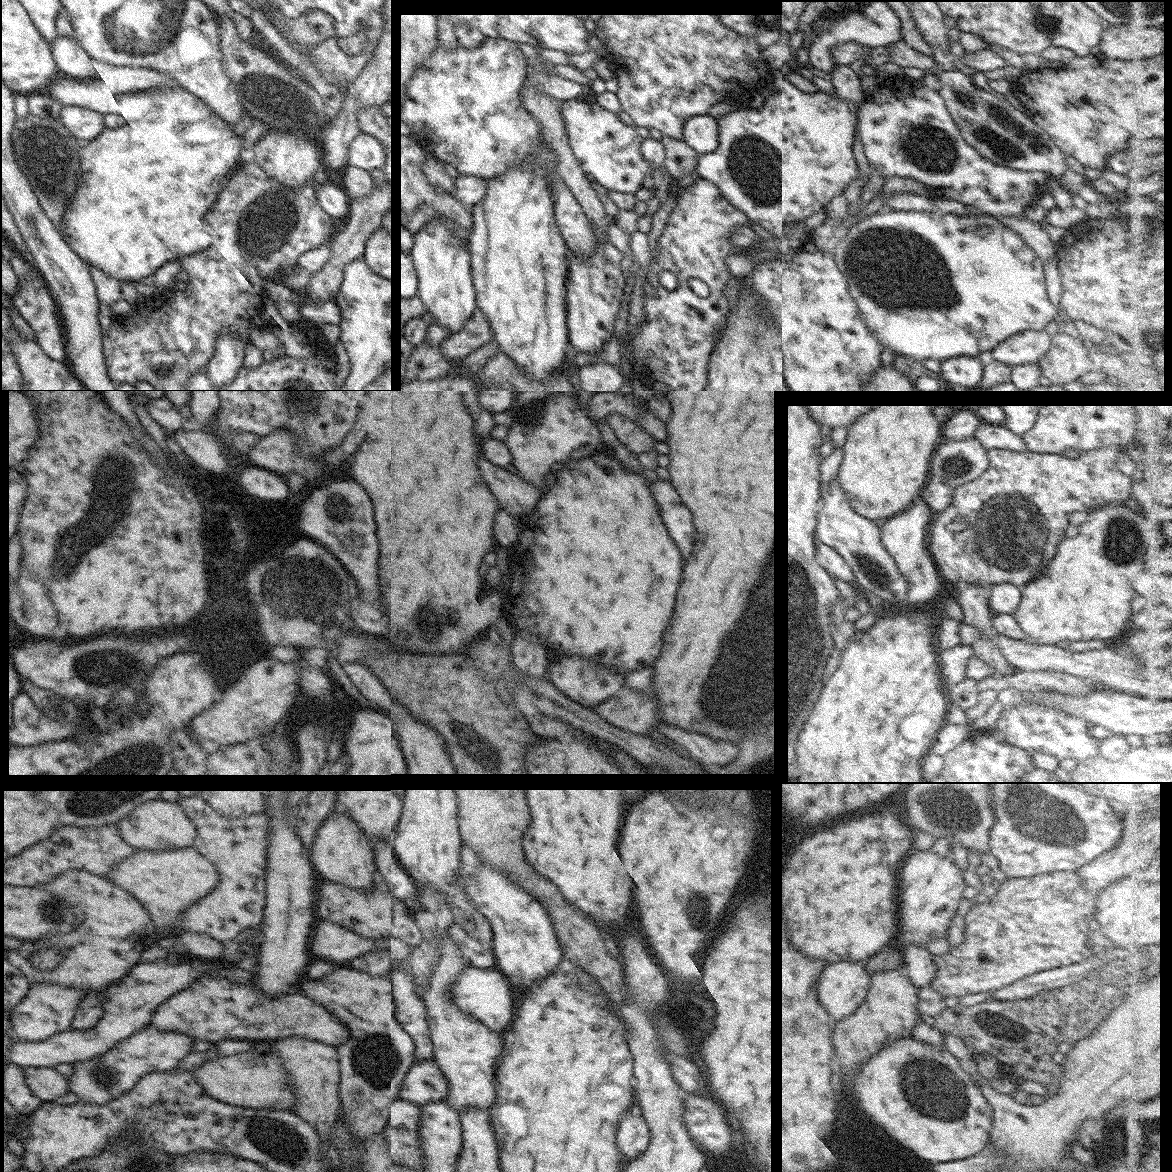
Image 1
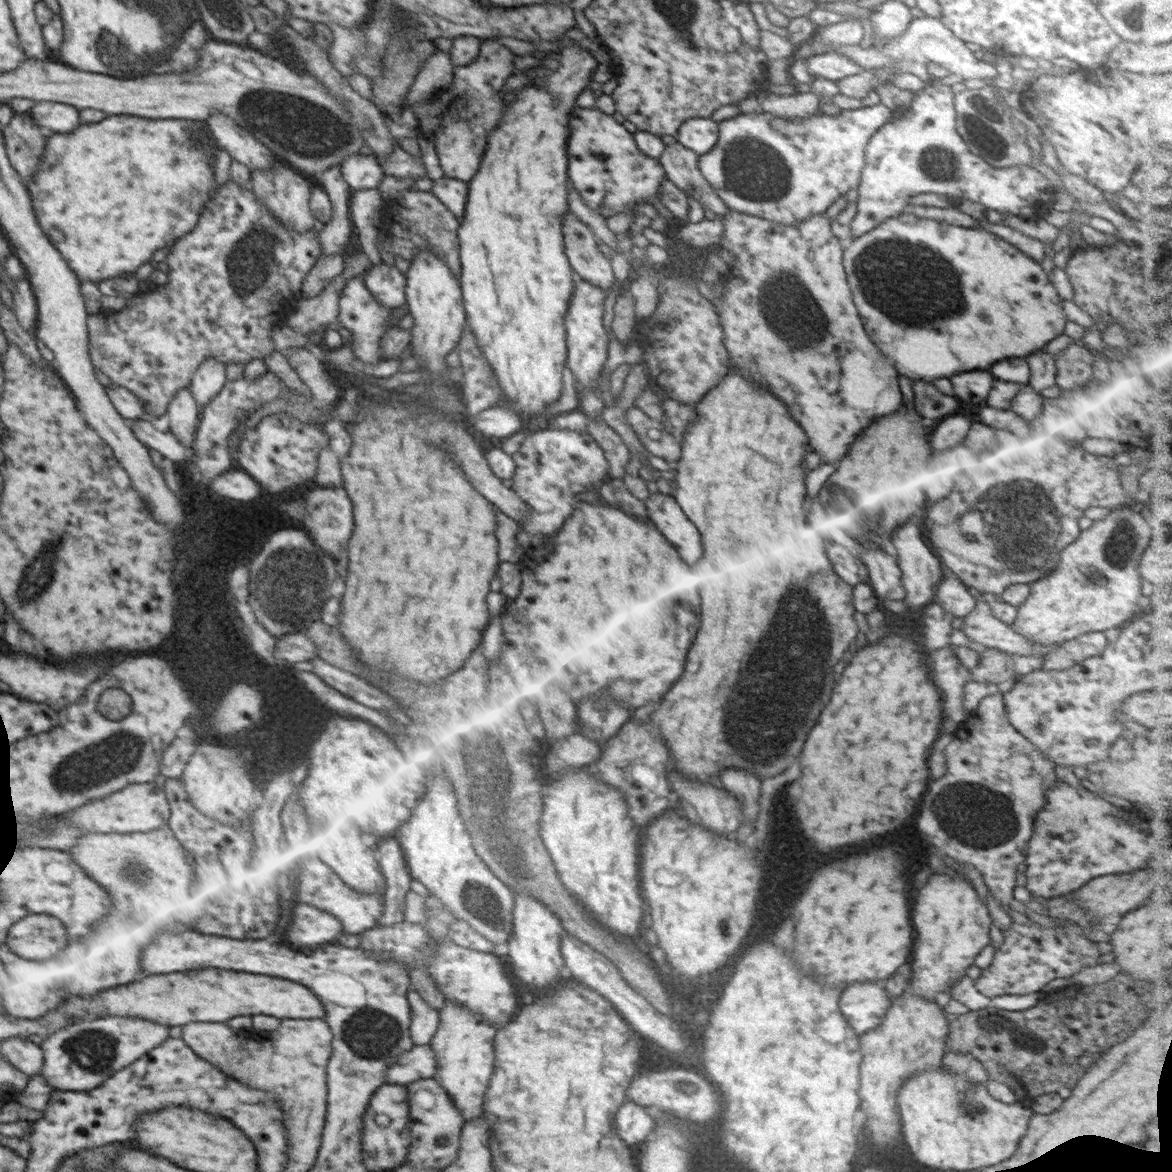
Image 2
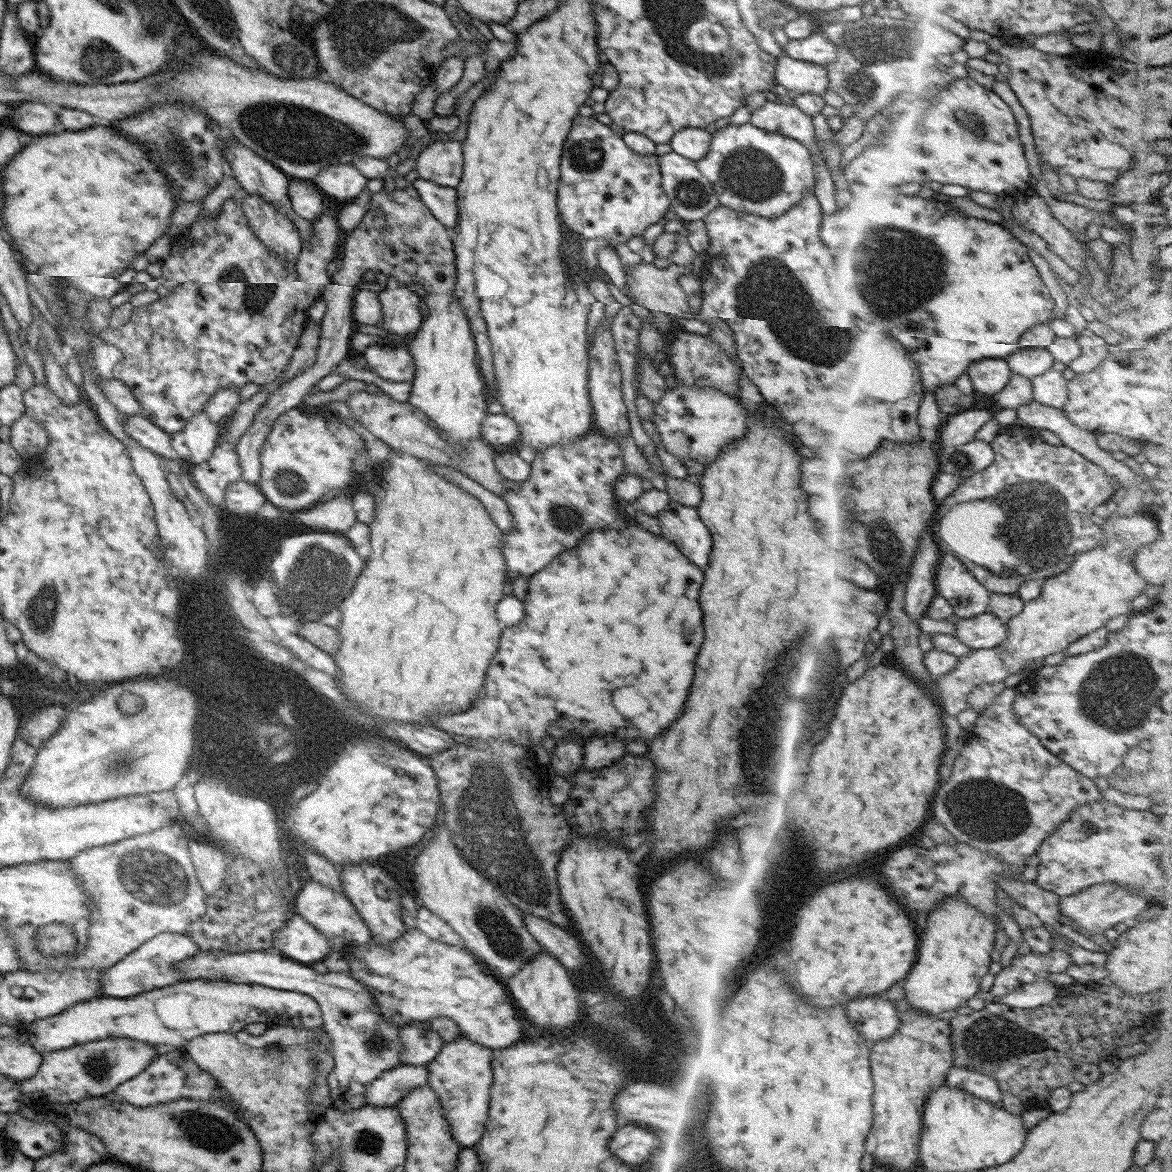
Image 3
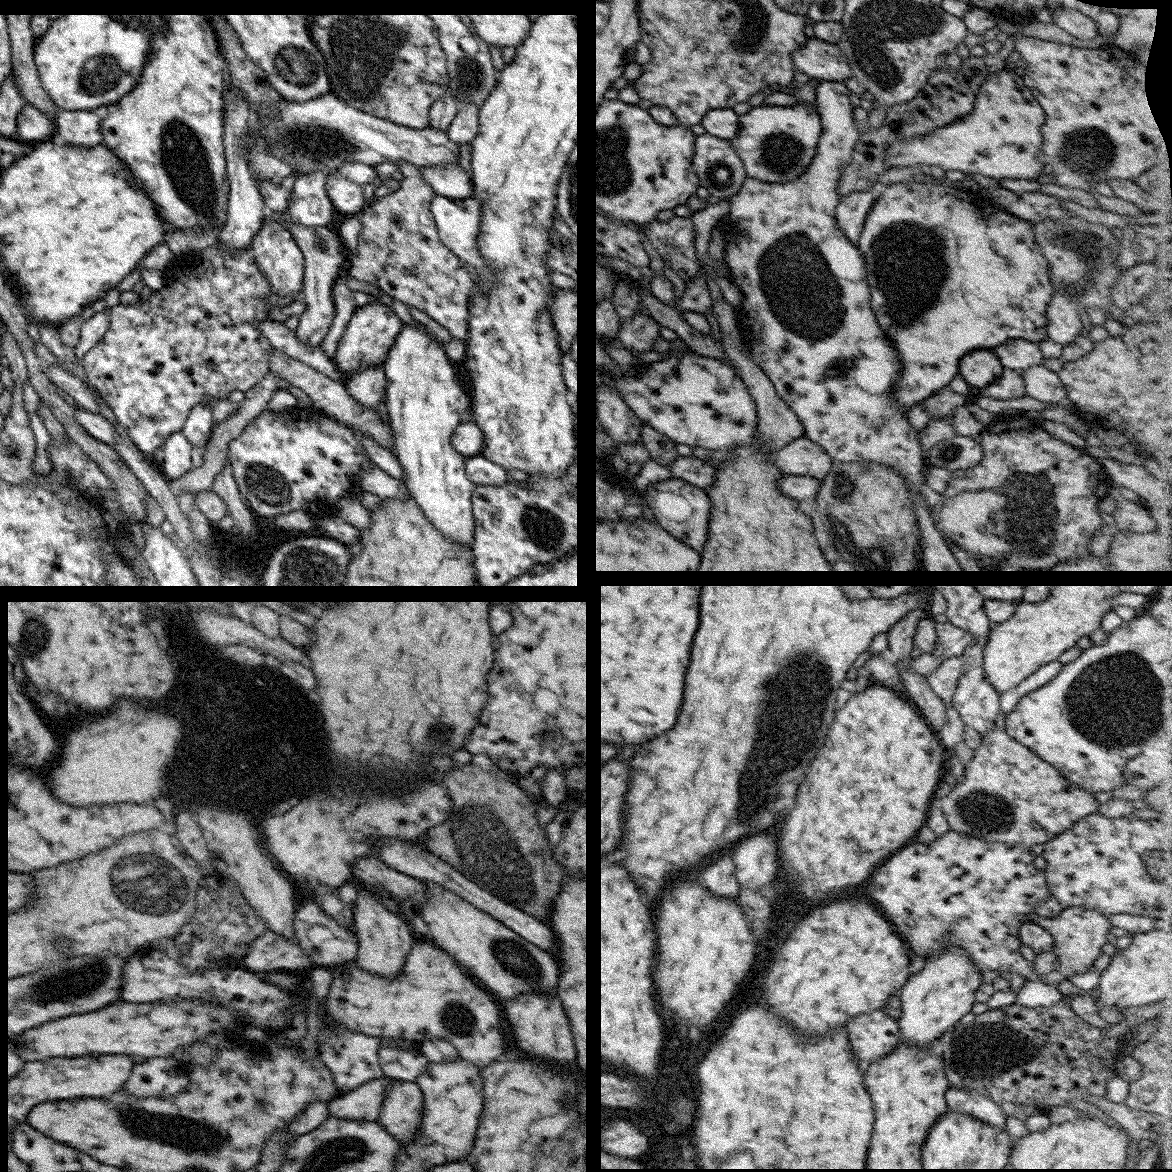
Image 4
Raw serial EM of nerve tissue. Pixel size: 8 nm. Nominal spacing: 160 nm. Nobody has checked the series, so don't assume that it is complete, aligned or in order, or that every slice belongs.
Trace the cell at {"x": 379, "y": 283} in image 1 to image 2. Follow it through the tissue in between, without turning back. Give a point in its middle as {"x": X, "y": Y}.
{"x": 367, "y": 321}

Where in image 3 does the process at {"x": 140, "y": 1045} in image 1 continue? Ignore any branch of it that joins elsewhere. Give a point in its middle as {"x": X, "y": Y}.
{"x": 79, "y": 1074}

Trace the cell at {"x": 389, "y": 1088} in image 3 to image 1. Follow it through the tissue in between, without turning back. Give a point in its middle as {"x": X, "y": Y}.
{"x": 424, "y": 1083}

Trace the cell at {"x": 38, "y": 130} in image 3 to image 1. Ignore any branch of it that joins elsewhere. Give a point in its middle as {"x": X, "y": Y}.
{"x": 86, "y": 125}

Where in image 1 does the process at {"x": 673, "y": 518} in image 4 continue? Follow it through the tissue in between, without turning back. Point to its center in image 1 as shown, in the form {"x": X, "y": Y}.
{"x": 678, "y": 520}

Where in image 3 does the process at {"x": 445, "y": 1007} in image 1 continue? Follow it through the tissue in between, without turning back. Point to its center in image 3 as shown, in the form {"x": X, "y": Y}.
{"x": 462, "y": 1074}

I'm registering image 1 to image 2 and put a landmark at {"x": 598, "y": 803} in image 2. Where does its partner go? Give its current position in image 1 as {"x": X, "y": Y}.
{"x": 590, "y": 825}

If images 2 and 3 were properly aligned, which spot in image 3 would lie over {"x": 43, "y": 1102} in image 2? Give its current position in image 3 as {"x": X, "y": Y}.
{"x": 50, "y": 1114}

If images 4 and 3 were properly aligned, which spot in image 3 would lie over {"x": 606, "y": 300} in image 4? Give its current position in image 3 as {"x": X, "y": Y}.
{"x": 609, "y": 324}

